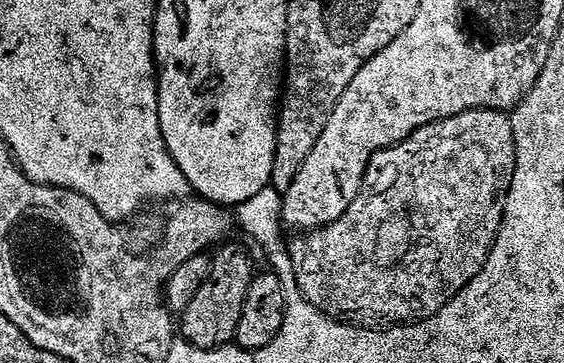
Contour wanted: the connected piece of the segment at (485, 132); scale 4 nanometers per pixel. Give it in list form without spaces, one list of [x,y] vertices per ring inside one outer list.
[[[467,110],[453,118],[445,118],[442,122],[431,122],[429,126],[414,131],[403,144],[381,150],[372,157],[362,197],[353,202],[352,207],[337,222],[331,222],[329,226],[307,235],[308,243],[304,246],[304,255],[301,258],[299,255],[298,258],[299,293],[325,314],[331,314],[332,317],[349,324],[363,324],[368,328],[376,328],[381,324],[391,328],[397,324],[423,322],[425,318],[430,318],[449,306],[484,271],[484,266],[492,255],[492,247],[500,236],[500,227],[504,224],[504,211],[508,204],[508,192],[512,188],[512,178],[516,175],[516,139],[513,119],[505,111]]]

